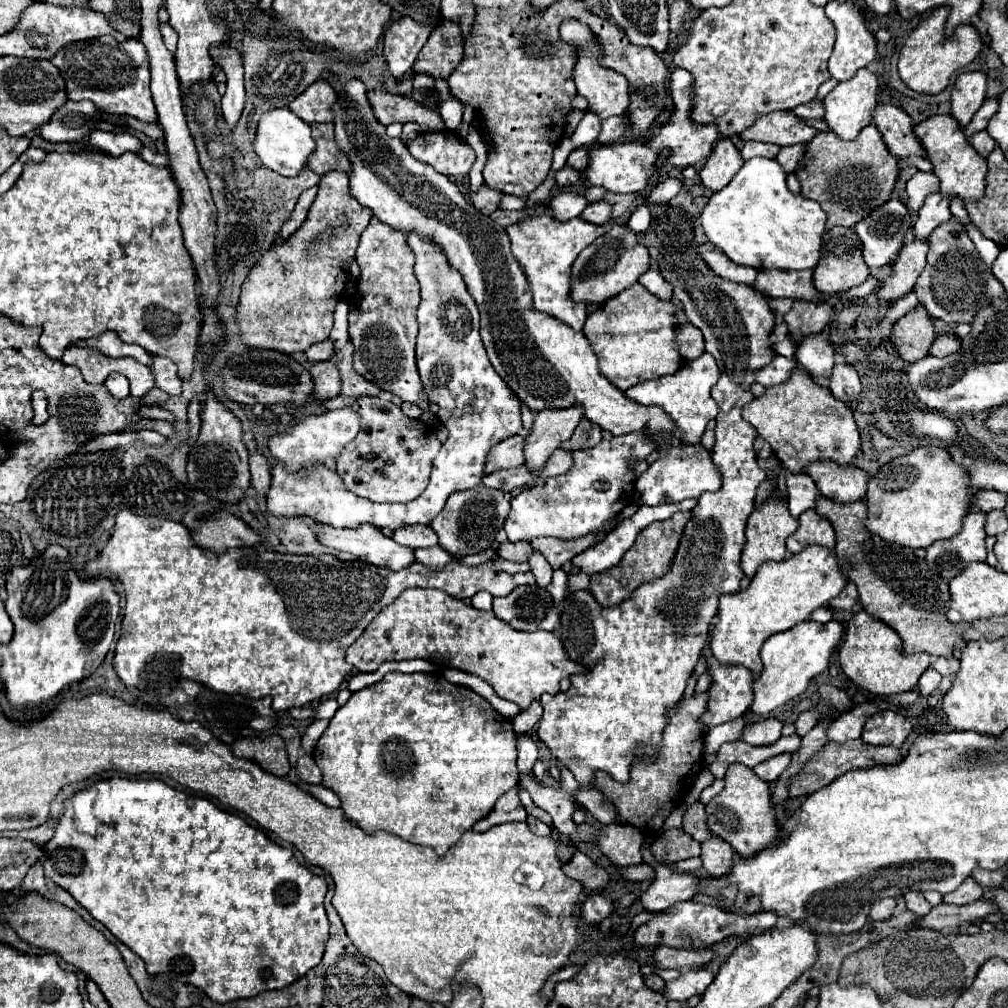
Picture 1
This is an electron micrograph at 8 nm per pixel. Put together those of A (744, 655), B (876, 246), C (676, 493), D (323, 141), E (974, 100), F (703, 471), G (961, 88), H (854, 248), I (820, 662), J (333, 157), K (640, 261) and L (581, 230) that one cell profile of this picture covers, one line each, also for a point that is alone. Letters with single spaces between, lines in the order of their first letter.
A
B
C F
D J
E G
H
I
K
L

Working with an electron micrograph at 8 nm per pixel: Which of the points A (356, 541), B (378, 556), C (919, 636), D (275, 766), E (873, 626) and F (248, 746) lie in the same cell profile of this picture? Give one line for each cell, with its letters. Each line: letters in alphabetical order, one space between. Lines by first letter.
A B
C
D F
E

